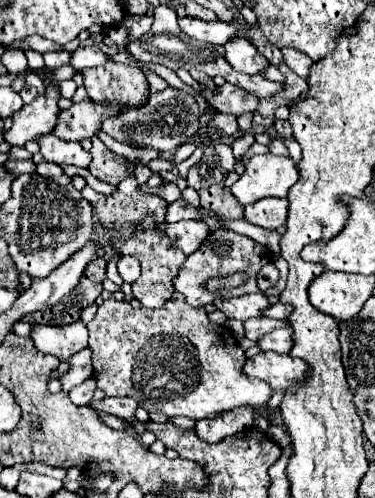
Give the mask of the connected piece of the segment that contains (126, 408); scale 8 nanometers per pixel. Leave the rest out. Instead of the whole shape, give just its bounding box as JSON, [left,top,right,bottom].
[90,398,138,426]

